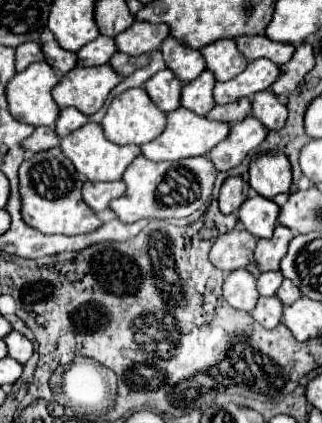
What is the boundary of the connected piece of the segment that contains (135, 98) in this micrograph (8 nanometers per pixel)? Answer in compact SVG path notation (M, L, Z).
M132 88L132 90L124 90L120 96L116 96L110 106L108 112L102 120L102 128L106 132L106 138L124 146L124 144L146 144L150 140L154 140L156 136L160 136L166 128L166 114L162 114L154 102L150 102L150 96L146 94L146 90L142 88Z

